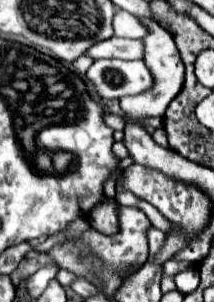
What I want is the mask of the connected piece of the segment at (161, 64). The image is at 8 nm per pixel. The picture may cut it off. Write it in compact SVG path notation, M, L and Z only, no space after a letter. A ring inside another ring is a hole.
M142 17L140 19L148 33L146 37L142 39L144 43L144 57L142 61L146 63L146 67L150 69L152 73L152 87L140 95L130 95L130 97L122 97L120 99L120 107L126 115L130 115L132 119L140 119L140 117L148 117L148 115L164 115L166 107L170 105L170 101L178 95L178 91L182 89L182 83L184 83L184 65L180 61L180 55L178 55L178 49L170 37L168 31L164 31L156 21L152 19L146 19Z

